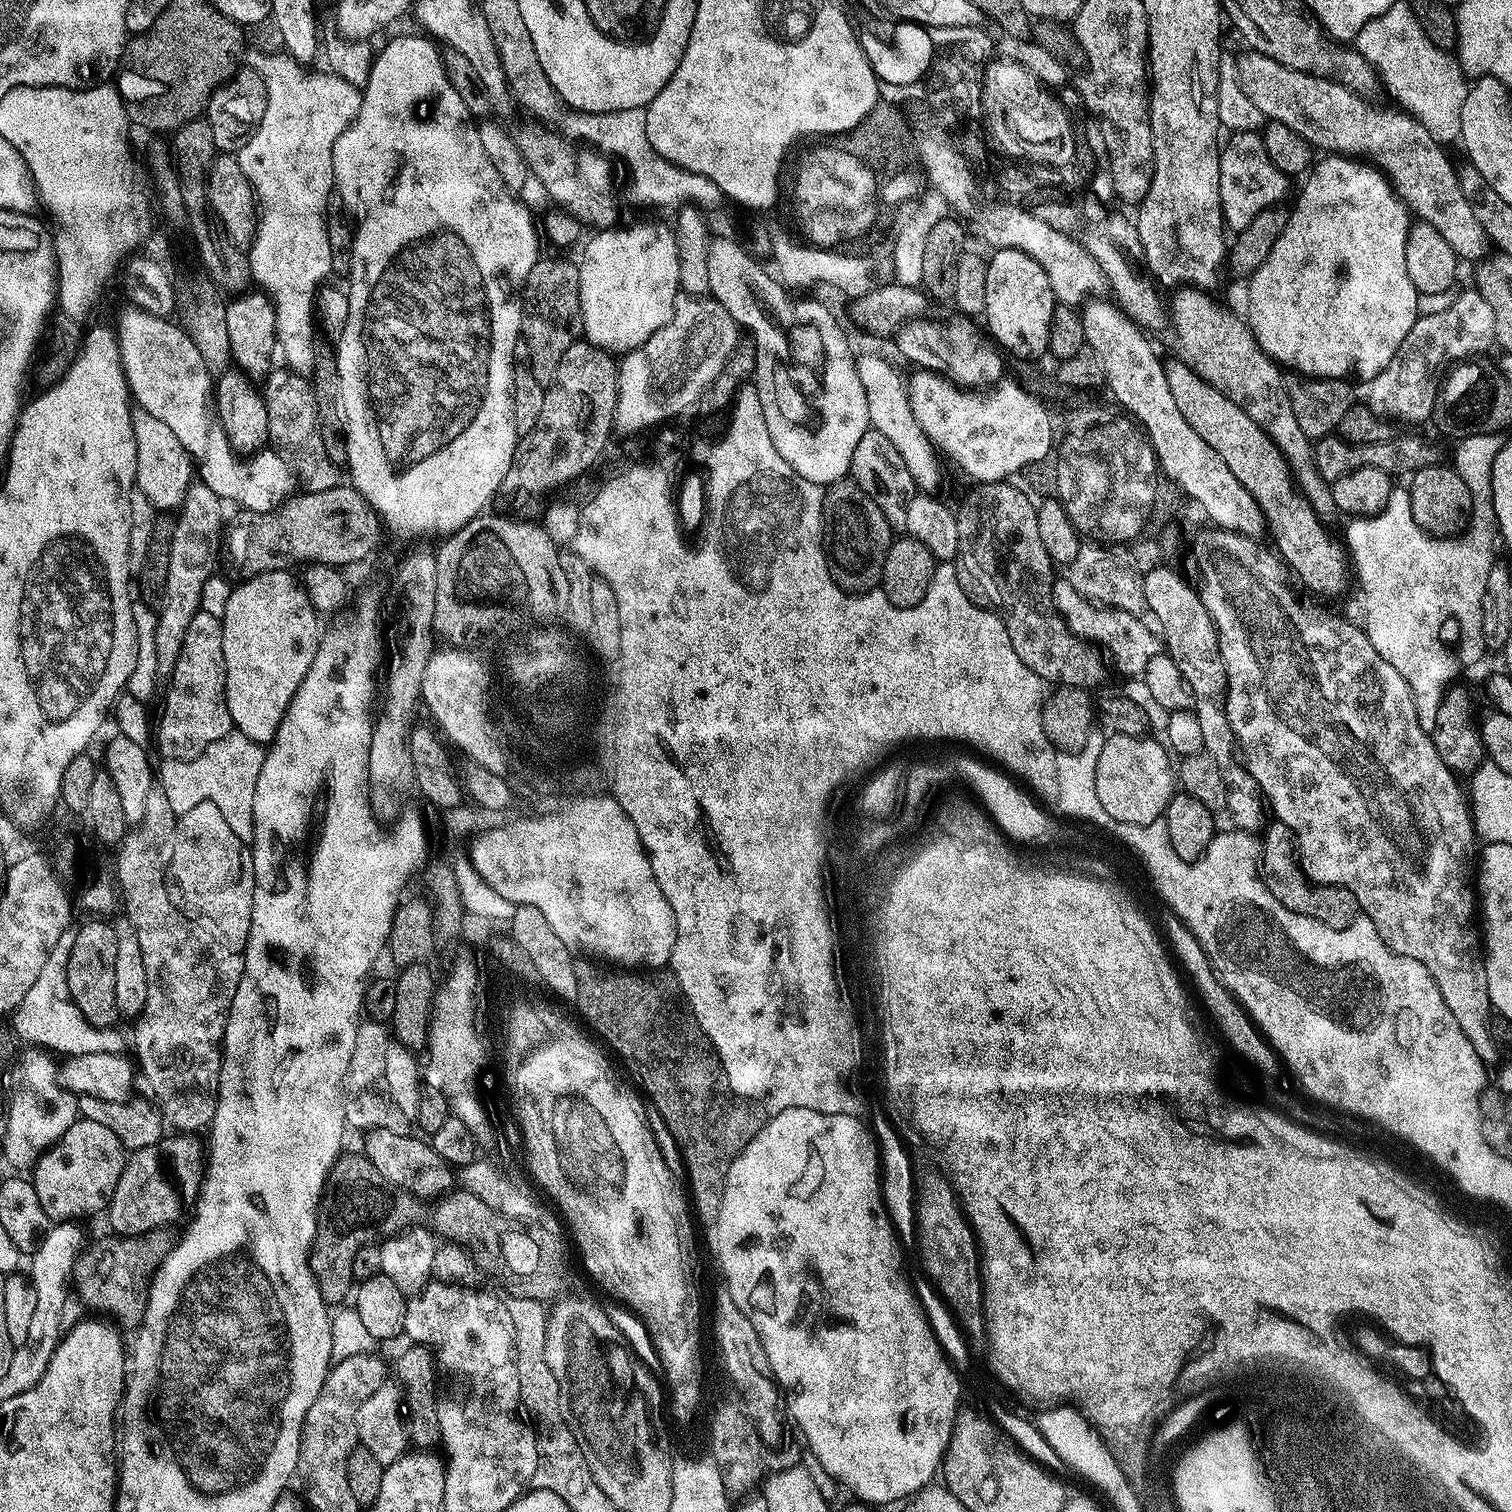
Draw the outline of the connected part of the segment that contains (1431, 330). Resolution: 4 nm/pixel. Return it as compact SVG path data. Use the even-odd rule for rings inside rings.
M1469 290L1456 294L1453 304L1438 314L1417 315L1410 334L1402 338L1402 346L1390 358L1390 366L1372 380L1365 380L1355 389L1354 396L1374 417L1385 416L1388 420L1401 420L1404 424L1420 424L1431 421L1436 396L1450 366L1457 362L1476 358L1479 352L1496 344L1494 310L1482 294Z

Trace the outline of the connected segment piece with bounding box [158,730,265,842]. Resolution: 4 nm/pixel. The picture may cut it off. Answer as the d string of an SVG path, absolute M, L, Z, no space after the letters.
M233 730L222 738L218 738L218 742L210 742L210 746L206 746L206 750L202 750L202 754L198 754L198 758L190 758L189 760L161 759L158 764L159 791L170 802L170 810L174 810L177 818L186 814L186 810L194 810L194 806L198 806L198 802L206 802L207 800L214 802L214 806L218 806L218 810L222 810L226 822L230 822L234 834L238 834L238 838L242 838L246 842L251 841L254 786L258 786L258 774L262 770L264 753L265 749L261 745L246 738L246 734Z

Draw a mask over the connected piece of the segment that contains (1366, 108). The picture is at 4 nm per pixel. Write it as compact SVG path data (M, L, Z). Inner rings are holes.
M1241 51L1236 57L1236 65L1242 90L1246 90L1246 98L1250 98L1250 102L1254 102L1258 110L1262 110L1264 117L1286 122L1286 126L1290 126L1290 130L1294 130L1294 134L1311 144L1313 149L1320 151L1321 148L1321 153L1363 158L1371 162L1390 181L1397 197L1415 215L1417 212L1420 215L1417 217L1423 223L1434 226L1434 230L1438 230L1438 234L1442 234L1442 238L1450 242L1450 250L1454 250L1456 257L1461 261L1476 260L1475 262L1483 261L1487 257L1484 255L1487 254L1488 248L1490 249L1488 235L1482 230L1478 218L1474 218L1474 210L1470 210L1470 202L1466 202L1462 194L1457 169L1452 169L1452 164L1444 153L1447 151L1437 140L1430 138L1430 130L1426 130L1422 122L1395 107L1375 108L1360 97L1359 91L1336 84L1332 80L1324 80L1321 76L1290 70L1282 66L1282 62L1274 62L1274 58L1266 58L1266 54L1261 52Z

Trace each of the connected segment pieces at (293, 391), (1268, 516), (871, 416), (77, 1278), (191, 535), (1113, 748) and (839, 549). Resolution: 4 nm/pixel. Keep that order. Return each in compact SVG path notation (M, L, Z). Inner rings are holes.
M280 366L269 372L263 381L262 395L266 402L268 439L288 458L291 467L295 469L299 483L310 492L330 490L341 483L341 469L330 462L322 444L319 414L316 413L315 390L311 383L297 372Z
M1165 359L1164 373L1166 382L1170 382L1170 395L1174 397L1182 418L1190 422L1190 430L1194 430L1194 434L1198 434L1198 438L1202 438L1202 442L1206 442L1206 446L1230 466L1230 474L1234 474L1250 498L1258 502L1267 535L1272 535L1271 543L1291 575L1295 579L1297 576L1312 592L1342 591L1344 579L1350 576L1345 545L1332 540L1323 522L1316 517L1311 502L1296 489L1292 472L1288 469L1291 468L1290 461L1282 455L1278 445L1261 430L1254 418L1250 418L1250 414L1246 414L1246 410L1230 402L1226 394L1208 385L1180 360Z
M872 352L856 356L856 373L858 382L862 382L862 390L866 390L869 425L890 438L894 450L902 454L902 462L906 462L906 470L910 470L917 489L924 494L935 493L940 484L940 464L936 461L938 452L928 435L916 427L905 377L900 377L899 370L886 357L875 356Z
M159 1230L142 1233L141 1236L119 1236L104 1240L101 1244L85 1247L76 1264L72 1267L74 1288L92 1308L109 1312L113 1321L121 1320L131 1330L139 1329L148 1305L148 1288L160 1263L172 1249L173 1241L168 1240L167 1231Z
M189 491L176 516L176 529L170 546L168 581L162 597L162 607L156 617L157 628L154 634L157 662L164 670L175 667L182 642L186 638L186 626L190 626L190 618L194 618L200 608L203 583L217 575L216 559L222 556L222 533L226 528L224 512L220 509L222 501L212 492L200 492Z
M1112 734L1105 739L1102 750L1098 754L1098 766L1096 767L1098 802L1118 822L1134 824L1154 822L1155 819L1163 817L1166 806L1174 795L1174 764L1168 761L1169 749L1161 741L1160 745L1158 741L1148 739L1147 735L1117 736Z
M851 478L836 480L827 485L824 493L824 530L823 538L828 554L828 569L836 583L849 594L868 594L880 588L882 566L886 566L886 554L894 539L892 527L886 522L882 510L856 485Z

